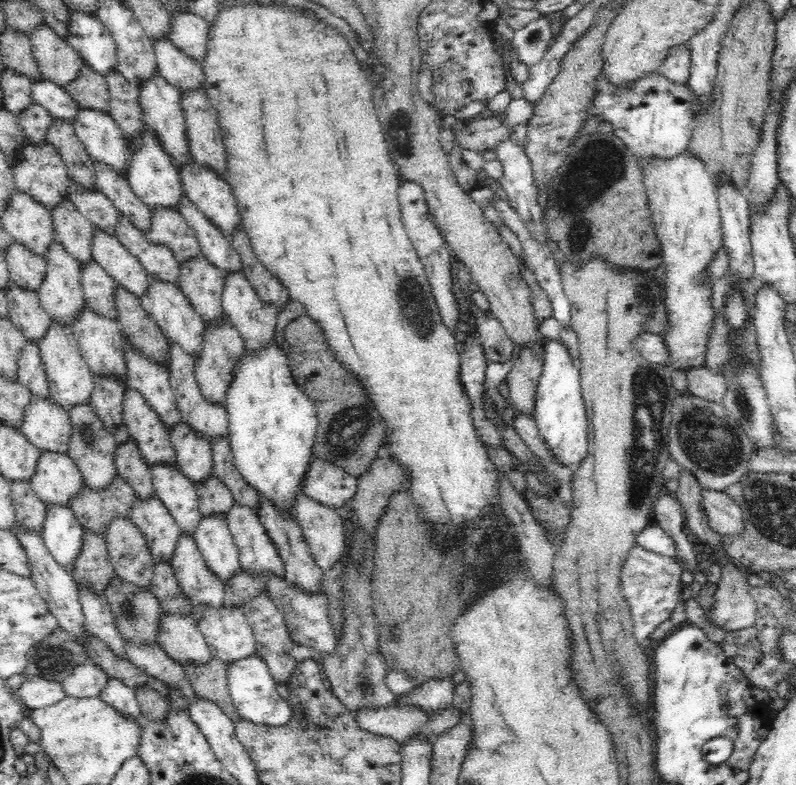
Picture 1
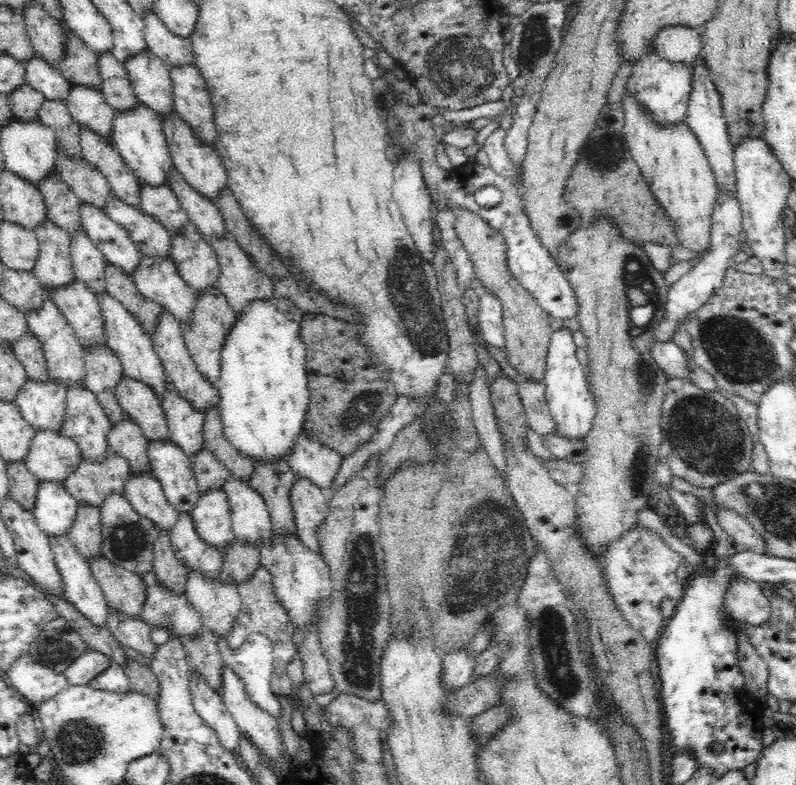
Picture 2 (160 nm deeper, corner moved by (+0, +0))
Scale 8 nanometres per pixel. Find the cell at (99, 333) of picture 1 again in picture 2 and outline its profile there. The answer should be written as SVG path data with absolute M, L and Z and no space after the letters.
M78 278L70 284L45 290L62 311L82 348L103 345L106 338L104 317L96 296Z

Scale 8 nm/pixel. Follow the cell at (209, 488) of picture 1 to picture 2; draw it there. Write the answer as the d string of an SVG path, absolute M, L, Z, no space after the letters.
M205 446L193 454L191 467L198 481L200 494L210 489L223 489L223 484L226 484L230 476L230 471Z

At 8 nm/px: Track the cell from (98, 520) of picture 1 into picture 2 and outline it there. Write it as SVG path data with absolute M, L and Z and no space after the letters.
M108 450L106 456L96 462L88 461L88 459L81 457L76 470L64 480L64 488L68 489L68 493L72 494L78 504L83 505L86 503L86 505L94 505L99 508L109 494L113 492L123 493L125 482L131 474L130 463L128 463L126 458L118 456L112 450Z

